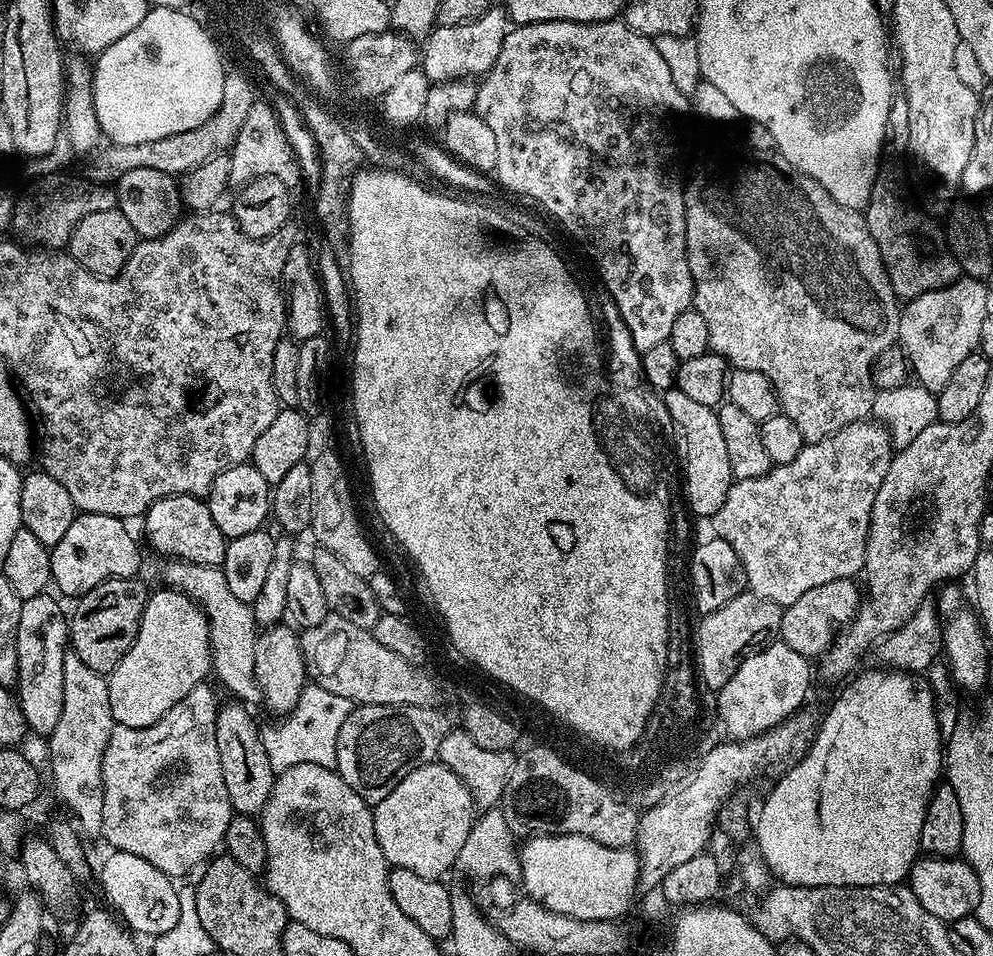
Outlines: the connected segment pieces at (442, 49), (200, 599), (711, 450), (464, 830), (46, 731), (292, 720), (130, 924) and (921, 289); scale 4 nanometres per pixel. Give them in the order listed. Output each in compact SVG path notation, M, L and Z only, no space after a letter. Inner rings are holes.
M503 6L487 8L478 18L458 26L439 26L432 29L422 40L419 67L429 82L441 84L447 80L476 78L490 70L498 62L502 42L510 27L508 9Z
M169 559L164 568L164 581L167 587L175 592L186 594L200 605L200 609L208 615L210 630L210 646L212 647L212 672L224 683L228 692L233 692L237 701L249 706L261 703L260 687L254 674L254 650L258 625L251 604L241 602L226 586L224 569L220 566L205 564L187 564L185 560Z
M675 386L663 393L663 398L675 431L678 433L678 440L680 432L680 440L684 443L682 496L686 501L687 511L693 517L696 515L711 518L720 509L722 502L726 502L726 494L734 483L726 442L722 438L722 429L718 426L716 408L701 406L687 394L682 394L682 390L678 390Z
M439 762L423 764L406 774L406 778L372 808L374 834L391 867L414 870L414 874L434 880L455 865L458 850L462 850L474 823L472 808L470 790L454 770Z
M52 594L24 601L22 618L18 618L18 699L29 733L37 732L41 738L51 736L54 726L58 726L58 717L62 714L62 662L64 653L70 648L69 623L69 617L60 609L59 602Z
M305 683L294 710L283 719L285 721L278 727L266 723L261 727L260 736L271 768L279 774L304 762L326 768L335 767L338 733L355 707L353 701L348 698L339 697L317 684Z
M115 850L109 851L104 860L104 873L100 880L104 883L104 892L108 895L111 911L133 933L141 937L155 938L166 934L166 930L174 927L180 913L180 894L173 877L167 876L158 866L150 866L146 858L138 858L138 854L126 854Z
M893 91L890 112L886 118L886 160L881 167L868 207L863 209L864 220L868 224L874 242L882 254L882 262L888 271L892 288L901 301L907 302L927 291L938 290L956 281L961 275L960 267L946 247L945 241L932 229L932 224L916 209L914 201L908 197L908 184L899 160L905 159L910 138L910 106L906 106L903 91Z

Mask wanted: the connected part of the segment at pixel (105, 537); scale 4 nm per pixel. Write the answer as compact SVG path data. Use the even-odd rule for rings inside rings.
M80 512L70 522L70 530L62 534L62 542L51 545L52 554L52 584L60 587L71 598L85 596L94 586L98 586L107 580L130 580L137 575L140 568L140 548L136 545L134 537L128 533L128 528L123 519L110 514L98 514L97 512Z

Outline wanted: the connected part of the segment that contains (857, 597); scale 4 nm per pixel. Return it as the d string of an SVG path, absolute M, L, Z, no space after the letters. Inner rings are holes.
M838 578L834 582L814 586L814 590L806 590L806 594L798 598L798 602L790 602L784 608L779 639L790 646L790 650L798 650L798 654L819 658L836 639L838 630L851 624L860 610L862 588L856 583L855 579Z

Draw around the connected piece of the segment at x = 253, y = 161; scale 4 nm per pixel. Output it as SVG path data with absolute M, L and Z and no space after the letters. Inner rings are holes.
M257 98L246 114L247 122L242 126L238 138L230 149L230 185L243 186L254 178L276 176L290 190L300 180L300 164L288 145L288 136L276 117L276 112L264 101Z

